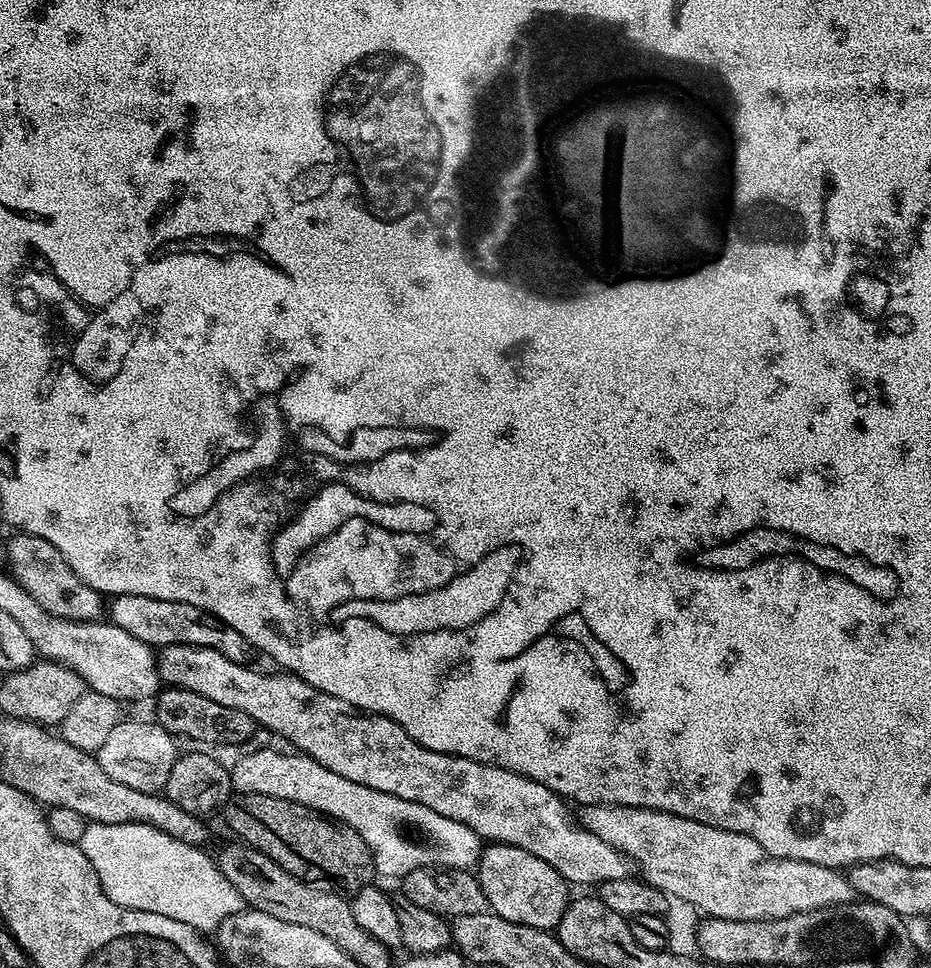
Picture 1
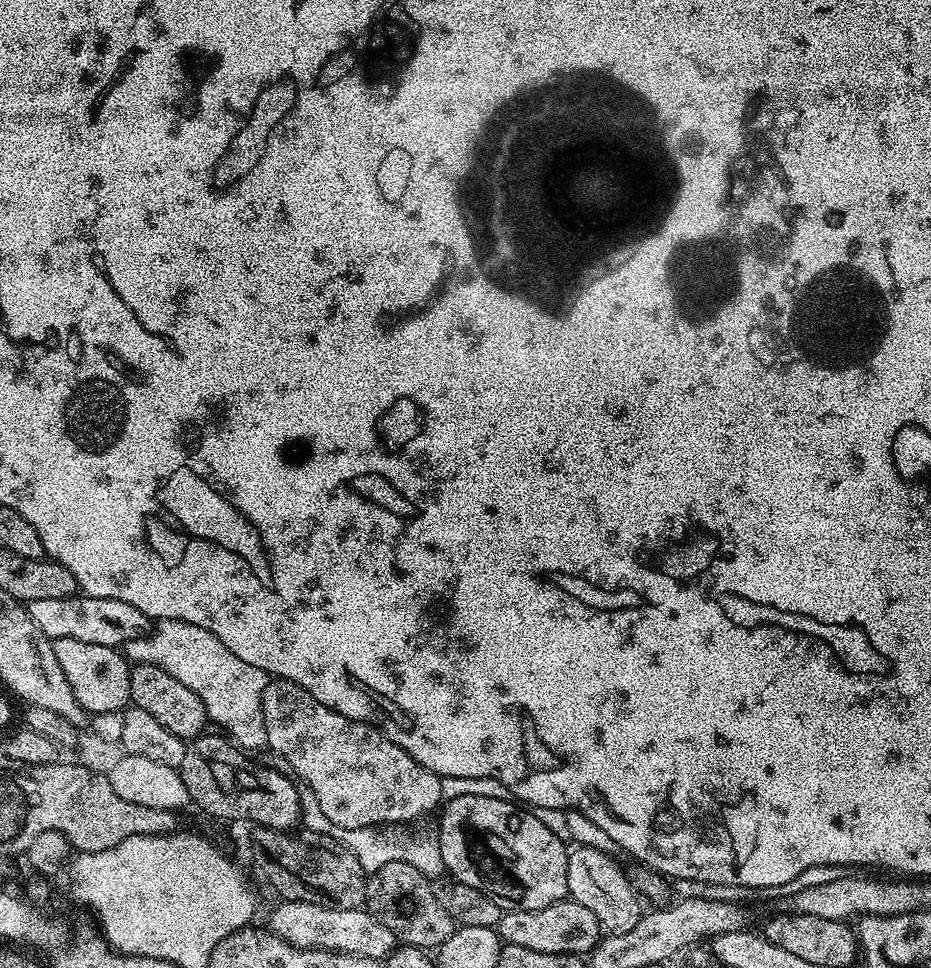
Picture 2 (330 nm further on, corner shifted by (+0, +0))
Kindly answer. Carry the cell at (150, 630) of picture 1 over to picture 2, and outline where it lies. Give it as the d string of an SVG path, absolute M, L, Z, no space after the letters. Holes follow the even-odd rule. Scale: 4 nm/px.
M77 594L70 598L42 598L39 602L27 602L34 626L42 630L49 640L78 638L78 642L94 642L94 646L110 646L120 650L134 638L144 636L150 630L150 621L142 610L130 606L130 602L118 602L114 598L94 598Z

